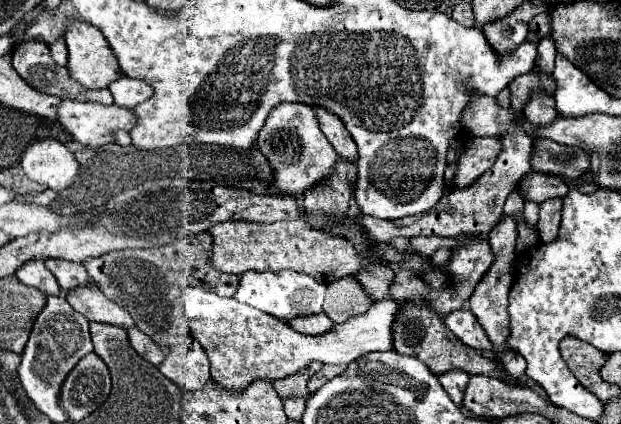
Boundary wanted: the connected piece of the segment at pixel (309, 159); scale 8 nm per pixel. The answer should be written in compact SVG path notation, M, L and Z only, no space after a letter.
M285 102L273 108L263 130L259 132L257 148L261 148L263 156L269 160L269 166L273 168L271 190L277 196L305 194L309 188L313 188L313 184L321 184L321 180L327 180L333 174L333 168L339 160L339 154L319 128L313 108L305 104Z

